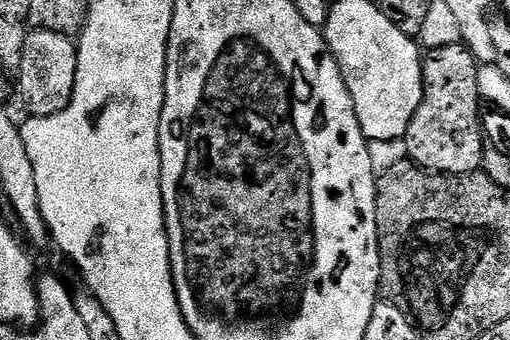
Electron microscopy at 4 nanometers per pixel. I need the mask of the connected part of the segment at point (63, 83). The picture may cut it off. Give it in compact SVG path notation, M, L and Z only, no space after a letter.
M34 30L27 35L22 63L16 69L16 84L22 87L30 116L51 116L67 108L76 86L77 65L78 50L71 37L45 30Z

